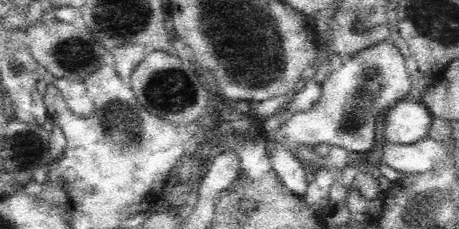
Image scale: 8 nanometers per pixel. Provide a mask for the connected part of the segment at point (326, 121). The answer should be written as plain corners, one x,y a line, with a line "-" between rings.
389,38
358,51
322,81
321,98
311,109
293,113
275,134
267,138
266,146
272,171
291,193
302,196
308,185
304,168
299,162
299,148
328,143
347,151
365,153
373,147
379,113
385,115
411,90
409,76
412,68
407,68
405,64
399,48

